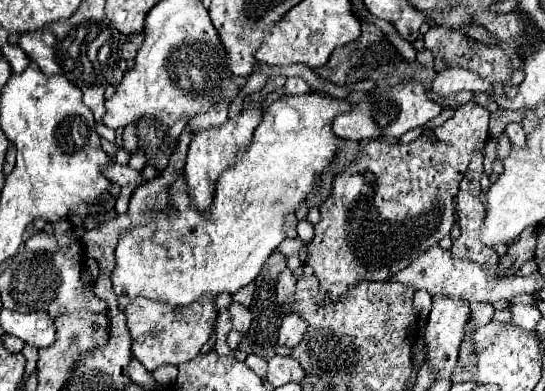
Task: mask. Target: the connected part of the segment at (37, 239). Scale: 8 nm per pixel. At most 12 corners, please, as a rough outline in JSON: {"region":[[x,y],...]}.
{"region":[[36,232],[26,240],[32,252],[56,252],[56,238]]}

